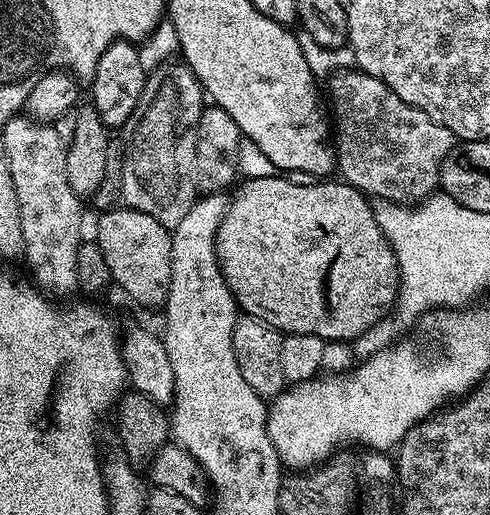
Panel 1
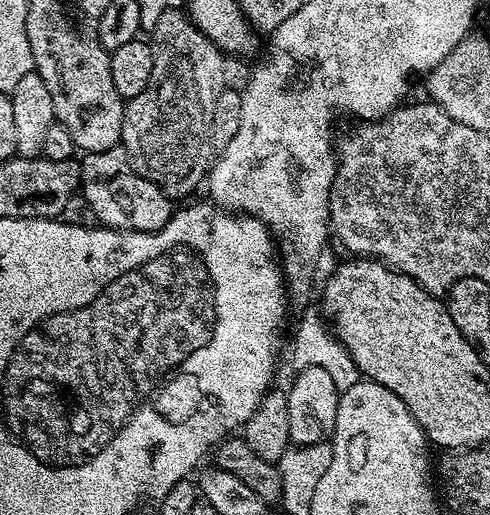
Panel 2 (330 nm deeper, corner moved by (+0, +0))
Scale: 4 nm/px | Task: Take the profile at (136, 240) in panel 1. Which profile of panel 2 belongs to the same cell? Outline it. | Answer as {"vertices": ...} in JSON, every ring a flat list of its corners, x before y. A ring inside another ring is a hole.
{"vertices":[[123,147,89,152,83,159,79,161,80,188,103,227,116,228,119,232,157,232,166,226,166,222,170,222,173,201,158,185,142,178,132,169]]}

